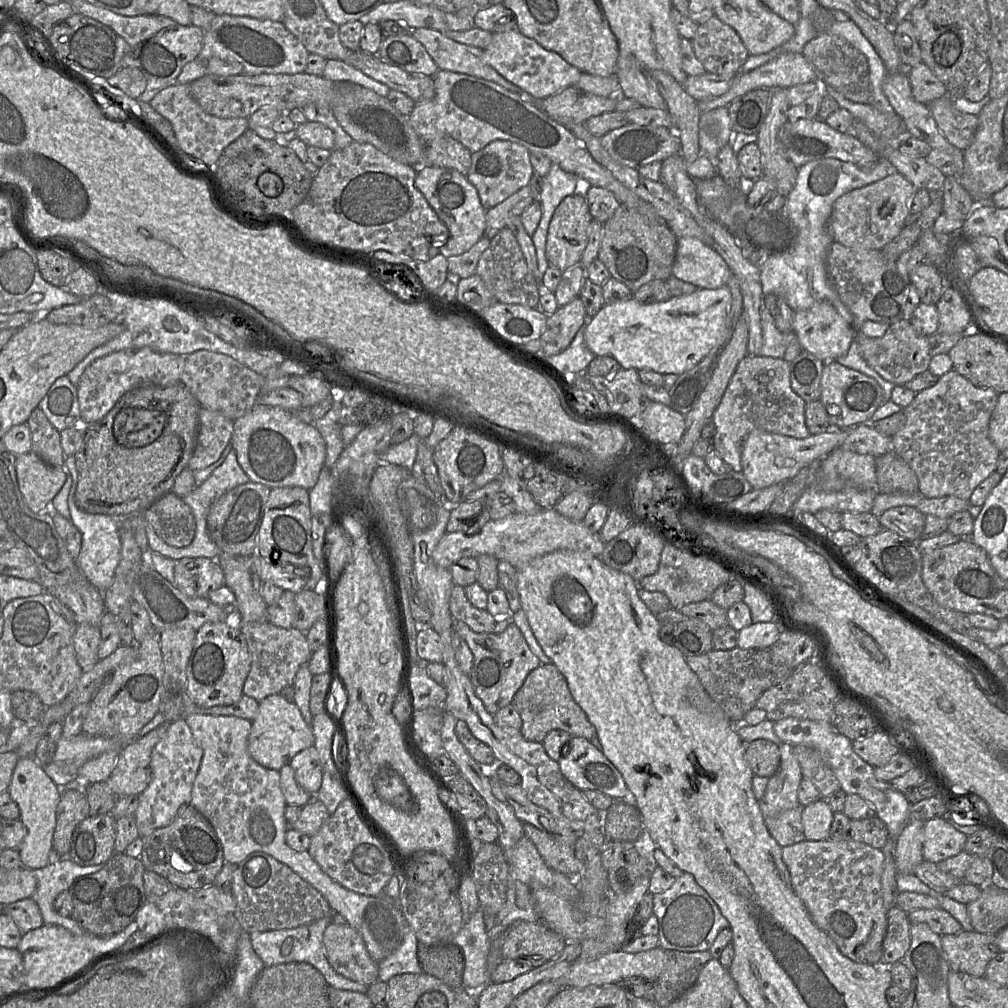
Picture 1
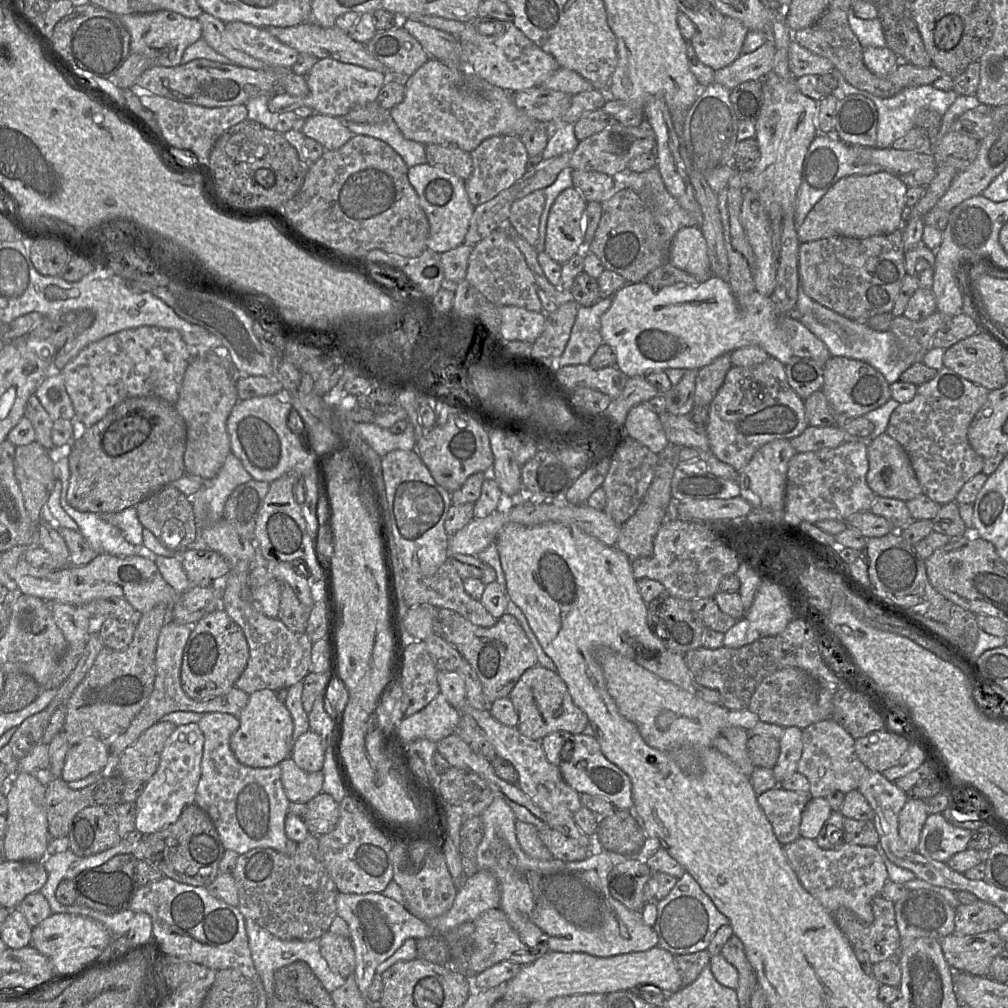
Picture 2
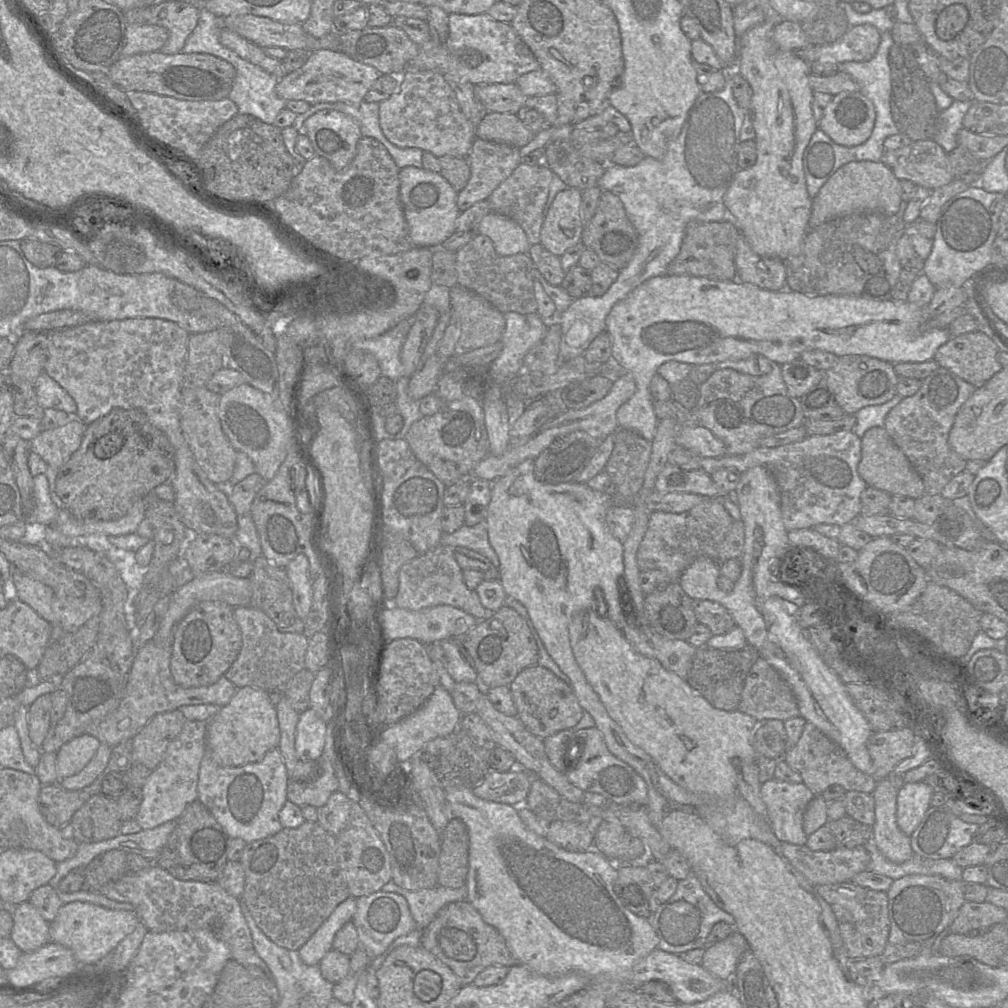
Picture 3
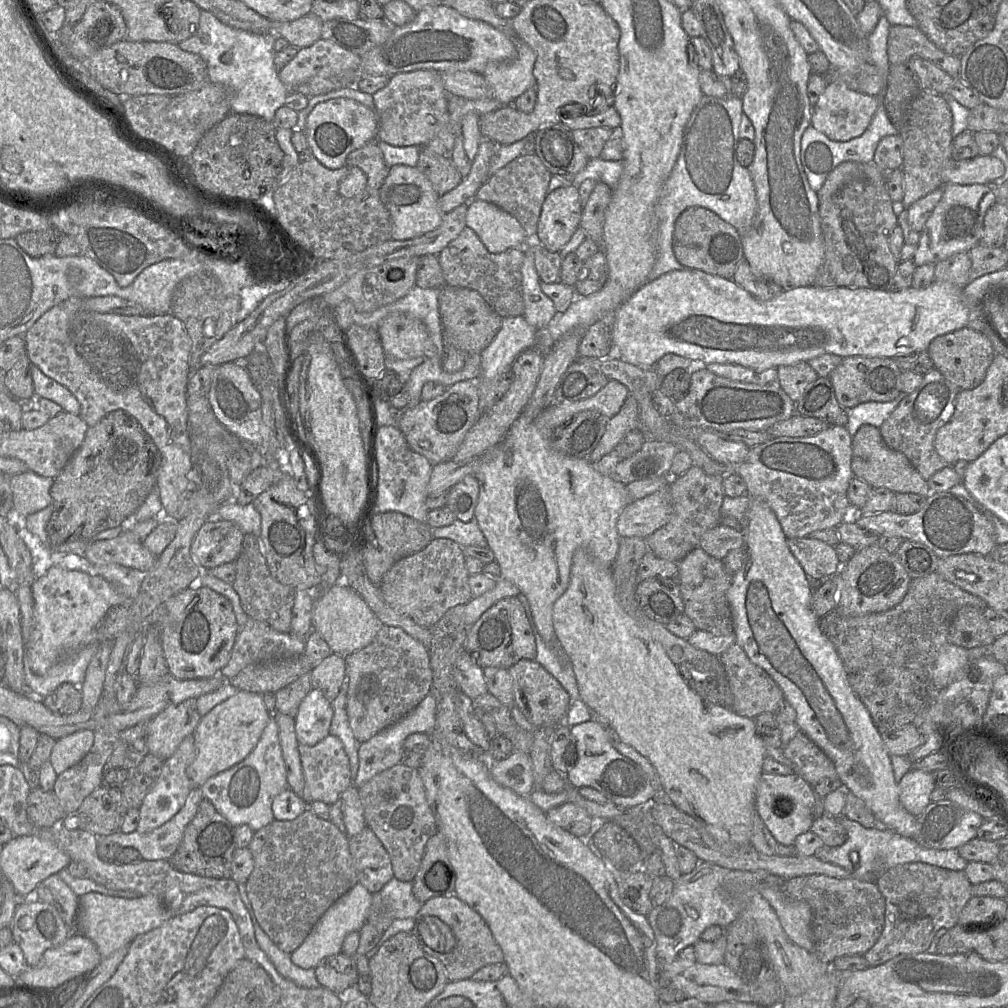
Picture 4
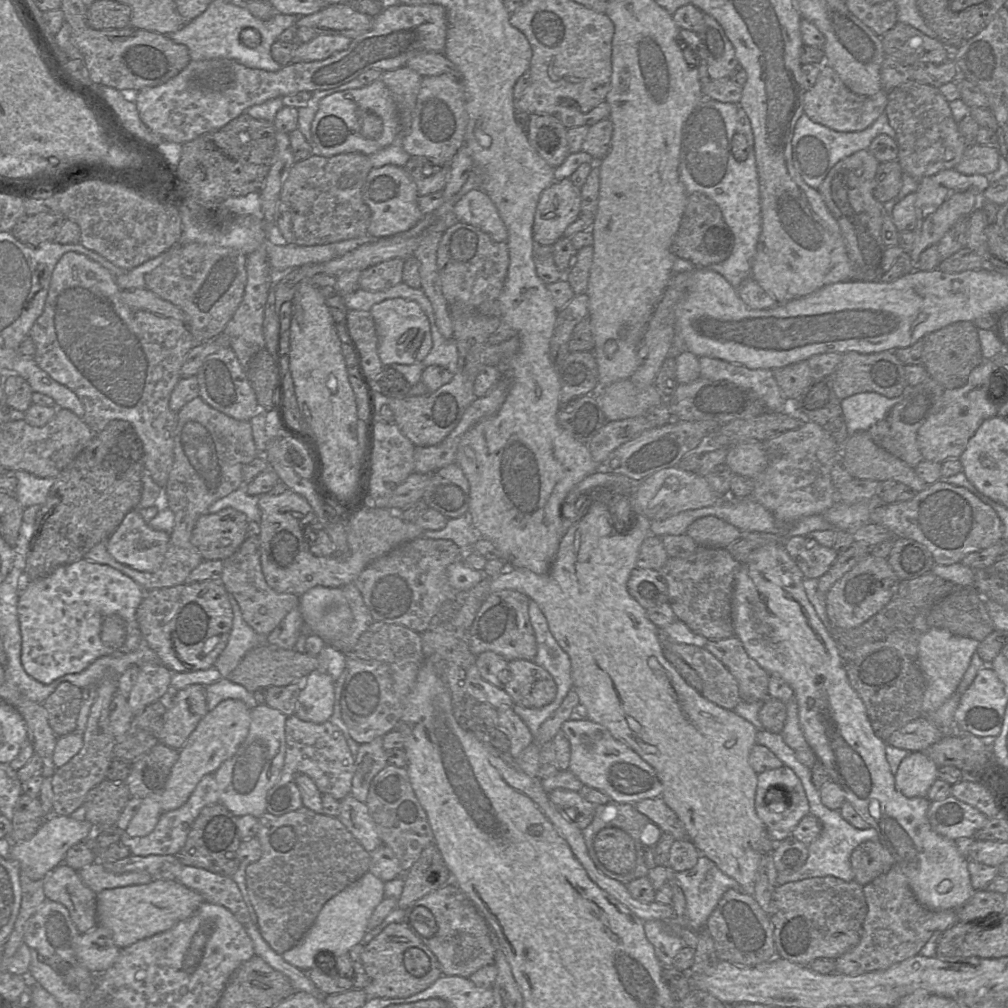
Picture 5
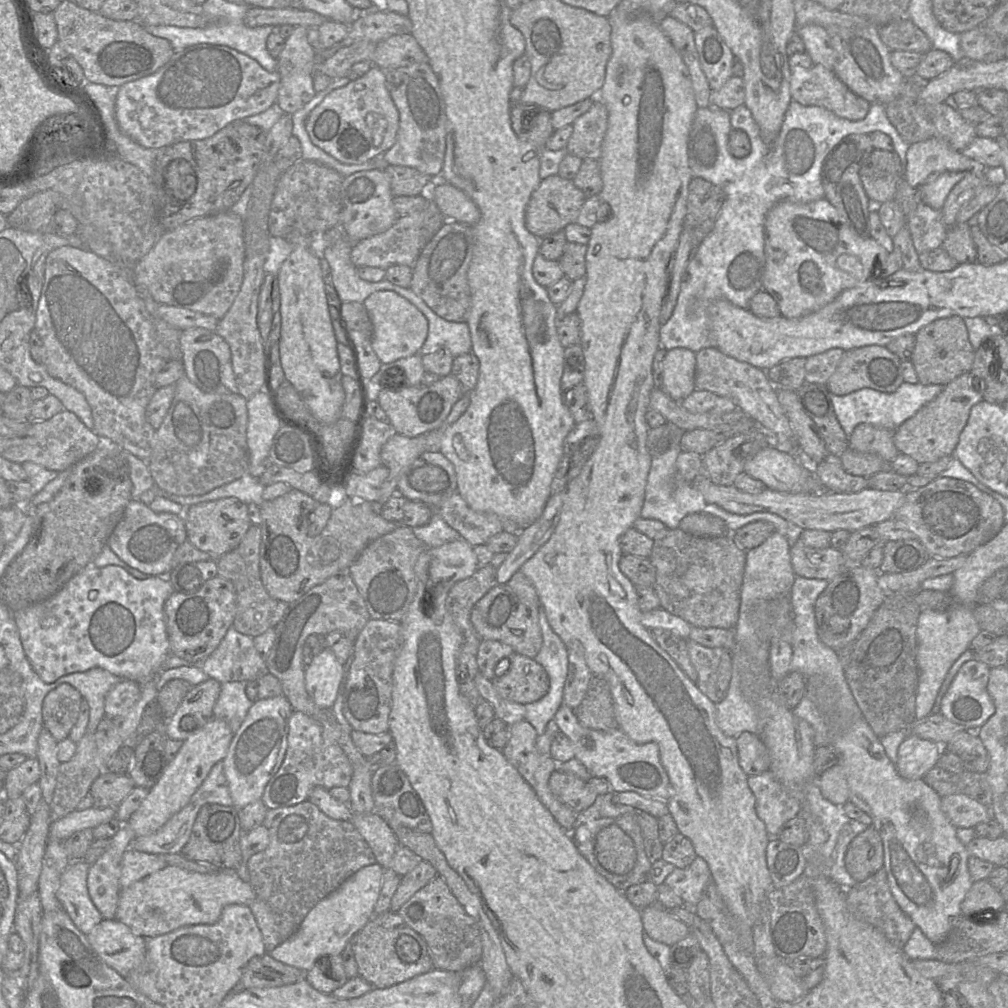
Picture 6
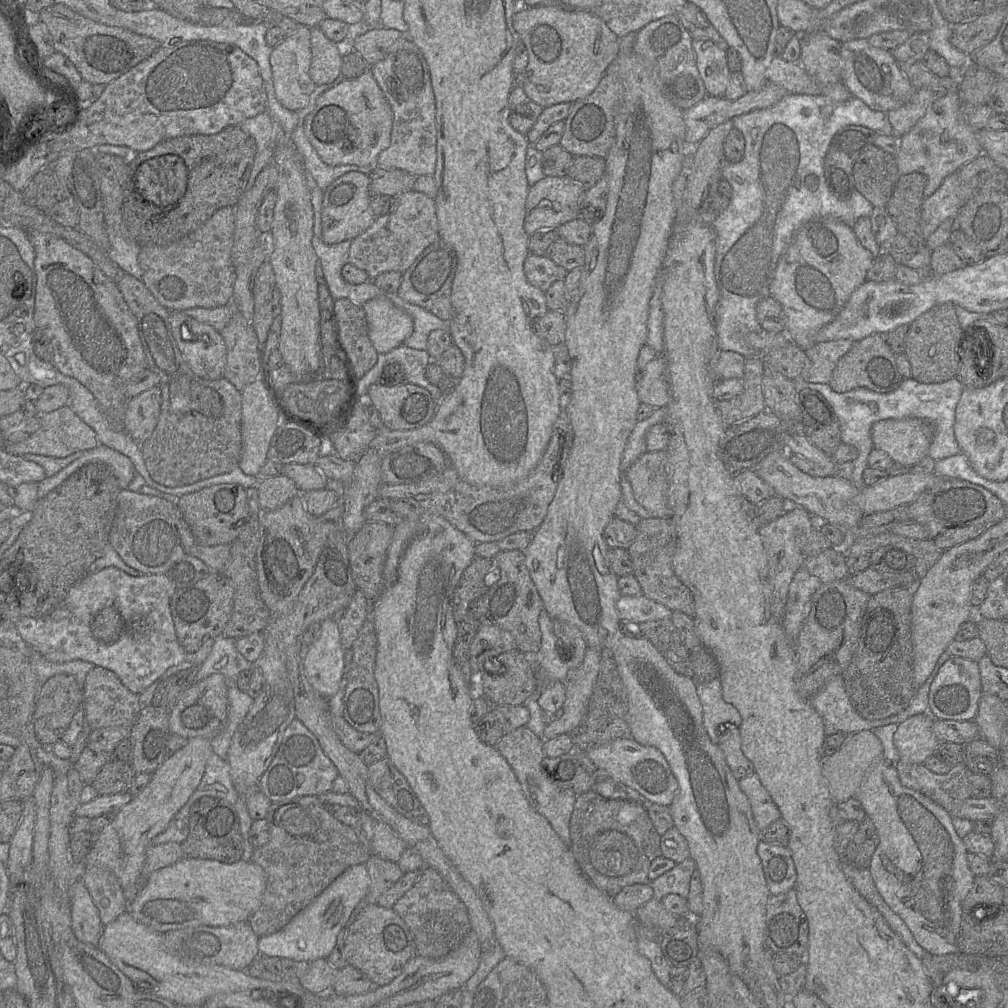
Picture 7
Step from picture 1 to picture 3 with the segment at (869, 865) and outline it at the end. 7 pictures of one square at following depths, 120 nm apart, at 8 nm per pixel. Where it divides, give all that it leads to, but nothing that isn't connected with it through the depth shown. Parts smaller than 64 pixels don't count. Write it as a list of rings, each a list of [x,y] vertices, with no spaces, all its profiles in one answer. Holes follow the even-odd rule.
[[[782,842],[781,851],[790,864],[814,886],[851,882],[856,874],[867,869],[870,862],[868,846],[812,851],[805,844]]]

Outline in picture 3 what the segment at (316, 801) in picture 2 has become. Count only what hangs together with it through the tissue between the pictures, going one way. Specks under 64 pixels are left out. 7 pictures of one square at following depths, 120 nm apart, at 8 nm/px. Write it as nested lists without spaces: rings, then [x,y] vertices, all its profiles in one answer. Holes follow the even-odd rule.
[[[342,792],[331,794],[324,806],[317,808],[318,823],[334,836],[340,834],[349,823],[351,799]]]

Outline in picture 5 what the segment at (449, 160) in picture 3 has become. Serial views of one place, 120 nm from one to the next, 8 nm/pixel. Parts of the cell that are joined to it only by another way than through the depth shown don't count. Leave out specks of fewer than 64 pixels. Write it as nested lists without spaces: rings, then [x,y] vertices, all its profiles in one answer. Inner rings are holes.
[[[411,156],[403,167],[417,186],[419,196],[443,191],[447,183],[447,166],[434,165],[422,156]]]

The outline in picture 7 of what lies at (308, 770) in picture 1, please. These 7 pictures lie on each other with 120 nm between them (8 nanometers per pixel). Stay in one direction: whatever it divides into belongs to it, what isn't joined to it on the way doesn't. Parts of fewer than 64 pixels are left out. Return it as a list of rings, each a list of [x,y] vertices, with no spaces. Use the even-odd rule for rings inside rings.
[[[335,619],[321,622],[320,634],[311,644],[303,666],[313,688],[327,699],[339,690],[344,674],[345,651]]]

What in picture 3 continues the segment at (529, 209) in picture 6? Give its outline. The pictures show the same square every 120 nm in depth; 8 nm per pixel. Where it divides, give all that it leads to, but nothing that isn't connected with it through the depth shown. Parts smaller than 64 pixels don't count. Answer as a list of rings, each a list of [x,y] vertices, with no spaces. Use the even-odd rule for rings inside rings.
[[[568,187],[555,196],[541,227],[541,244],[552,254],[561,257],[569,248],[582,241],[582,191]]]

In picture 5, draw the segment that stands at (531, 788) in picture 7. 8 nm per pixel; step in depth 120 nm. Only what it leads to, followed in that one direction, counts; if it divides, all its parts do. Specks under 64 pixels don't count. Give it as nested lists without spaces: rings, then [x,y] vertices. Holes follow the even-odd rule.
[[[511,707],[497,709],[498,727],[504,729],[509,735],[509,754],[517,759],[521,752],[535,741],[528,726]]]

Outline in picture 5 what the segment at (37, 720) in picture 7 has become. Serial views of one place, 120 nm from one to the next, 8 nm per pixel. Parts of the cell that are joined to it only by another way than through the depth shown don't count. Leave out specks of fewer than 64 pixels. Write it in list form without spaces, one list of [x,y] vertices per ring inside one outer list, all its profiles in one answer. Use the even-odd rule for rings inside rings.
[[[63,682],[45,701],[49,724],[58,737],[75,732],[82,700],[81,688]]]

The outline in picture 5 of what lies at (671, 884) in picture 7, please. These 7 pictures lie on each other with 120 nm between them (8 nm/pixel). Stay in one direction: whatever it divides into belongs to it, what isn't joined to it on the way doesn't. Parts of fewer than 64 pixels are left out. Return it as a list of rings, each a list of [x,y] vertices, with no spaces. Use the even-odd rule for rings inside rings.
[[[702,854],[693,868],[681,872],[672,872],[672,875],[681,887],[686,899],[685,917],[684,919],[674,917],[675,924],[697,932],[706,930],[705,926],[710,914],[727,890],[733,889],[749,894],[735,879],[723,873],[712,860]]]

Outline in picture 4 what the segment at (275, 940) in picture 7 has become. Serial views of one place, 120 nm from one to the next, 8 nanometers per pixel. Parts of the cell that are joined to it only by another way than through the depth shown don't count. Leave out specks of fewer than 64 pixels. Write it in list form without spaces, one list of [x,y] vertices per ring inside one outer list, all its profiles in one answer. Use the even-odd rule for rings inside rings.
[[[356,883],[338,898],[321,916],[303,943],[290,954],[291,961],[303,969],[315,969],[322,960],[342,951],[343,940],[350,932],[359,931],[366,923],[373,894],[361,883]]]

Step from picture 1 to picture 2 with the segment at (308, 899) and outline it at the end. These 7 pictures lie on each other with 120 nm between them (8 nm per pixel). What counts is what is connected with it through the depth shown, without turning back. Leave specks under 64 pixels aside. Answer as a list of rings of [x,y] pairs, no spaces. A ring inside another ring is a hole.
[[[311,833],[297,845],[293,855],[278,852],[272,848],[254,848],[238,856],[232,873],[238,890],[238,909],[244,918],[251,919],[260,927],[283,940],[319,939],[328,931],[337,916],[337,886],[327,871],[319,850],[318,837]]]

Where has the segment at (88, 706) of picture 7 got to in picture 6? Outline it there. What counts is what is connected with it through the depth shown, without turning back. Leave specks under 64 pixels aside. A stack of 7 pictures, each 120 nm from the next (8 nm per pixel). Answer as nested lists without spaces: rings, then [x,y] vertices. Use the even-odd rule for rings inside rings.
[[[123,680],[112,687],[105,697],[105,717],[114,719],[126,714],[141,697],[141,684]]]

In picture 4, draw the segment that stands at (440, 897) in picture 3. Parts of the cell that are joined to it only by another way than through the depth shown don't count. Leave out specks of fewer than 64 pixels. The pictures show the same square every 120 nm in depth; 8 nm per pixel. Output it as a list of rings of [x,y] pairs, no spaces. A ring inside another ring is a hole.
[[[393,877],[380,893],[394,919],[415,918],[423,905],[413,895],[412,881],[404,882]]]

